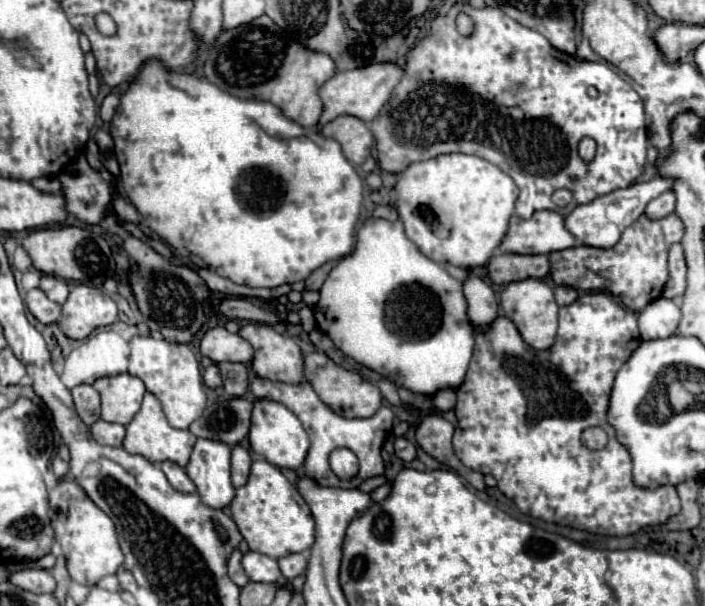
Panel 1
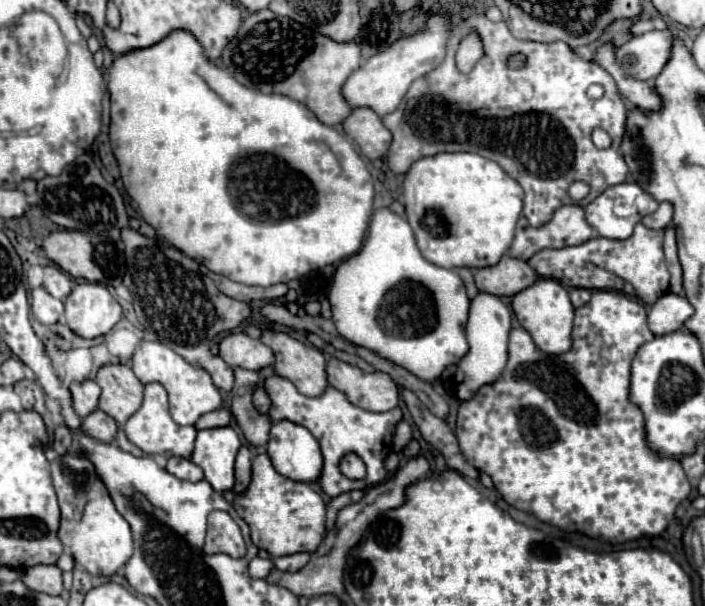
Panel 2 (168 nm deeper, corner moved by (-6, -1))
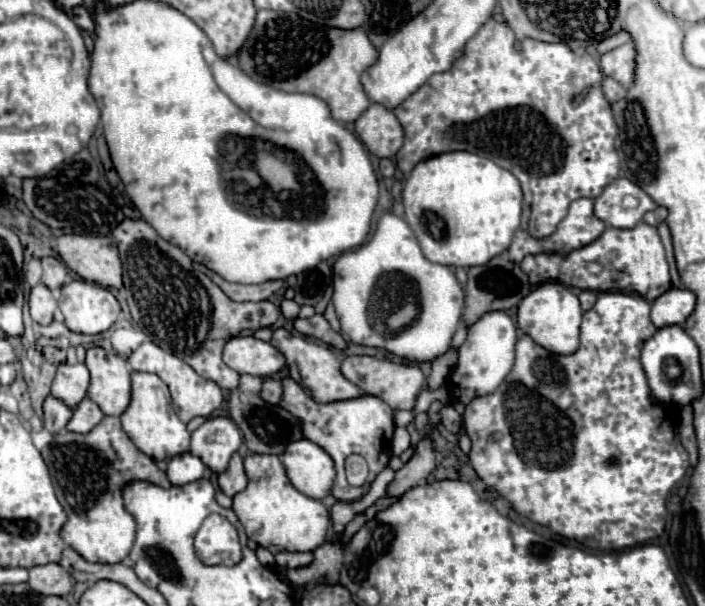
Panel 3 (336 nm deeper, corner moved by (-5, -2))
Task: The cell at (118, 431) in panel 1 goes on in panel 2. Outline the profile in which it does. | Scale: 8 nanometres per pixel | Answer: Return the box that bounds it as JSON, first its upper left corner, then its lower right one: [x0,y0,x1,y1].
[83,411,117,443]

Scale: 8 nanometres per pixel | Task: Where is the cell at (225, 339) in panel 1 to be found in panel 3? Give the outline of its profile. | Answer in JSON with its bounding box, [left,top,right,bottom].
[224,336,286,378]

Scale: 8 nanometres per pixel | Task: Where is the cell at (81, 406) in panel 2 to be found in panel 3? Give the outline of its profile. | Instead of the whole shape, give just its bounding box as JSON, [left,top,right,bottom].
[52,362,90,408]

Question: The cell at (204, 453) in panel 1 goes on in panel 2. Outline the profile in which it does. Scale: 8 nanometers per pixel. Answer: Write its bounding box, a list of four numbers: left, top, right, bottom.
[191,427,241,493]

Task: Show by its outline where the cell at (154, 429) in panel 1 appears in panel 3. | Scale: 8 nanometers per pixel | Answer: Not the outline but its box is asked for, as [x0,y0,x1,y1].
[120,372,190,460]

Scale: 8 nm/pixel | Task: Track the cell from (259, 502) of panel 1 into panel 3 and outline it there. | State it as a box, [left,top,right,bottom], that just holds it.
[232,454,330,552]

